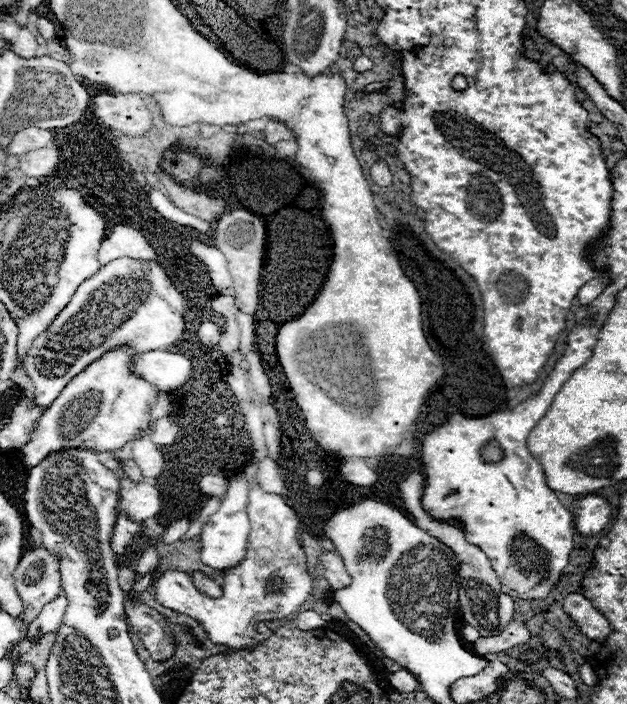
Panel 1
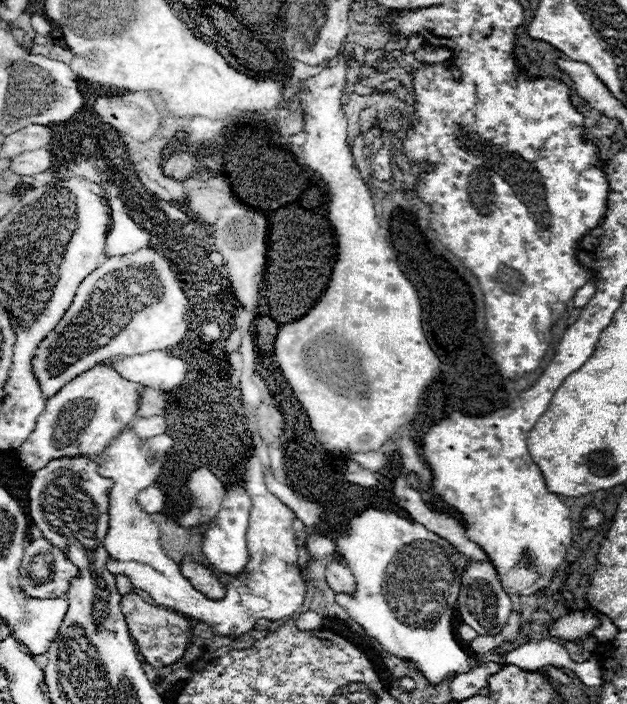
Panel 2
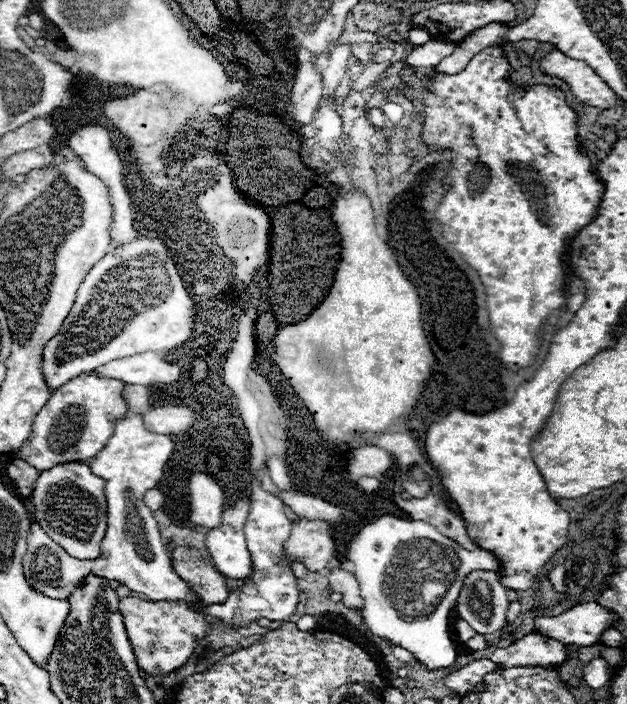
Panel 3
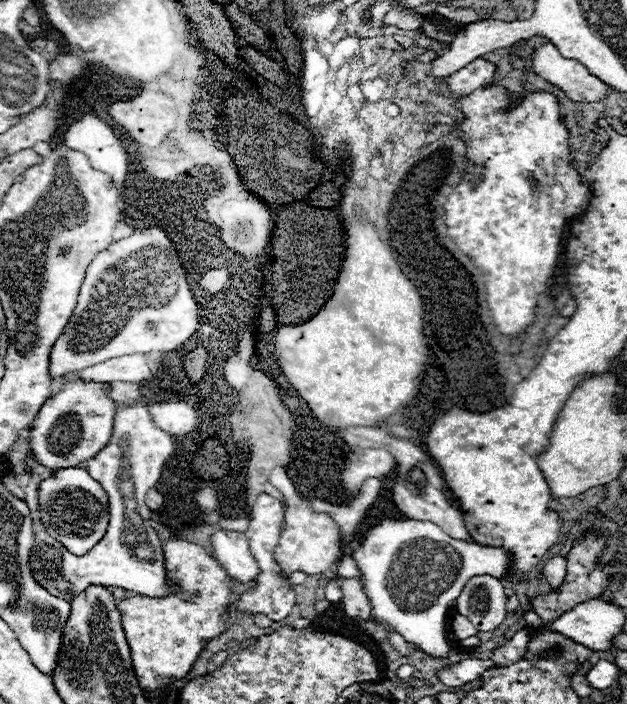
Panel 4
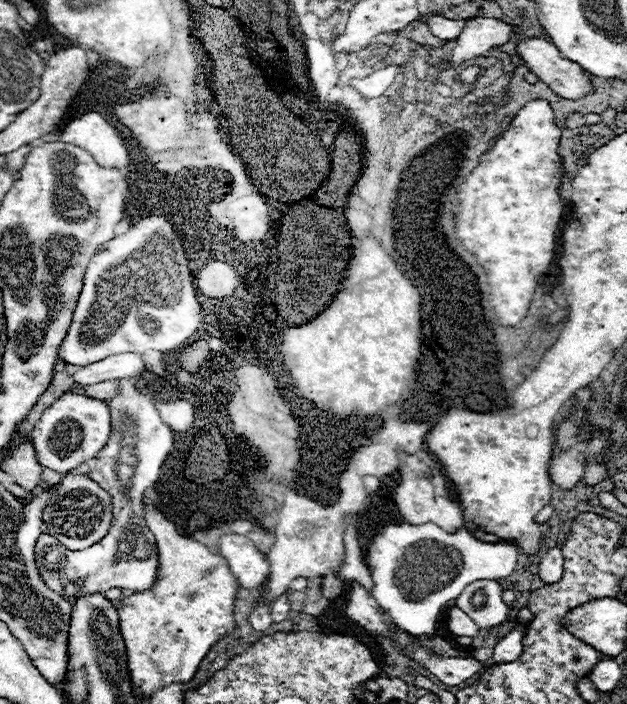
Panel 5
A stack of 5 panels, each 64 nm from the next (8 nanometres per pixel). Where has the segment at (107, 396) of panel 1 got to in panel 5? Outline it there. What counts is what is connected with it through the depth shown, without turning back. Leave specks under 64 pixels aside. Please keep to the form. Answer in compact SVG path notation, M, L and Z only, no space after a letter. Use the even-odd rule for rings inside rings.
M64 392L48 406L30 432L36 460L56 472L70 472L82 462L94 458L110 438L110 406L104 400L84 396L80 392Z

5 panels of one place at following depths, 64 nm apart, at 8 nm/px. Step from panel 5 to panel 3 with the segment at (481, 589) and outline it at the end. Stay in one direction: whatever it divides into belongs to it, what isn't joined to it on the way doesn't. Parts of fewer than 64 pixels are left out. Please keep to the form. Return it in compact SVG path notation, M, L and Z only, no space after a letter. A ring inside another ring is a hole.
M474 570L468 574L456 604L456 612L478 634L488 628L504 628L508 612L506 588L500 584L500 576L490 570Z

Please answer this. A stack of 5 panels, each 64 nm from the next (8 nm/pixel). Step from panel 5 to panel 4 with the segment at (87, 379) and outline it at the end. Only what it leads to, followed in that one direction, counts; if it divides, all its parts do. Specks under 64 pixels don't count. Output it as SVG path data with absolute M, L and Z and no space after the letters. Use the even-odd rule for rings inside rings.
M146 354L118 356L114 360L106 360L102 364L90 366L78 374L82 380L94 382L130 382L140 384L154 376Z

